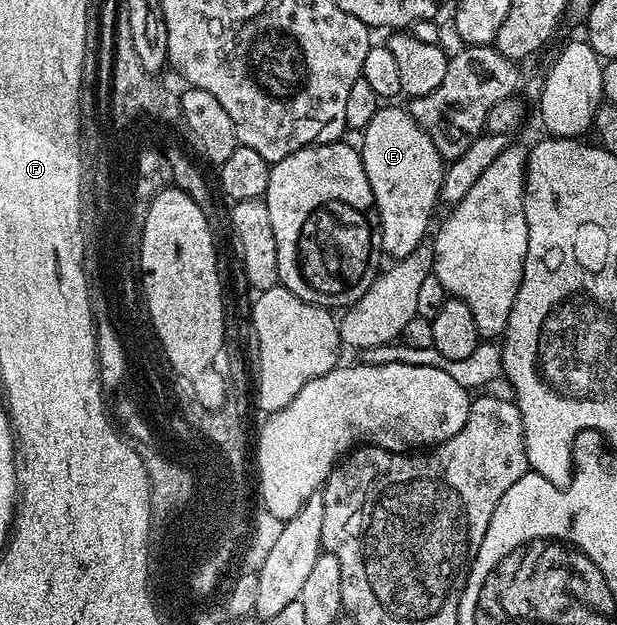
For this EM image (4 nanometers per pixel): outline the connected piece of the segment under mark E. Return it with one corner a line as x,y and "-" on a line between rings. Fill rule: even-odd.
398,103
383,104
372,115
372,123
361,130
362,145
360,152
364,171
368,175
368,183
372,187
374,207
378,211
378,223
382,230
382,253
390,259
399,259
412,255
417,247
426,240
426,228
434,217
434,208
440,205
442,196
442,174
444,159
440,151
436,151
436,143
416,123
416,119

